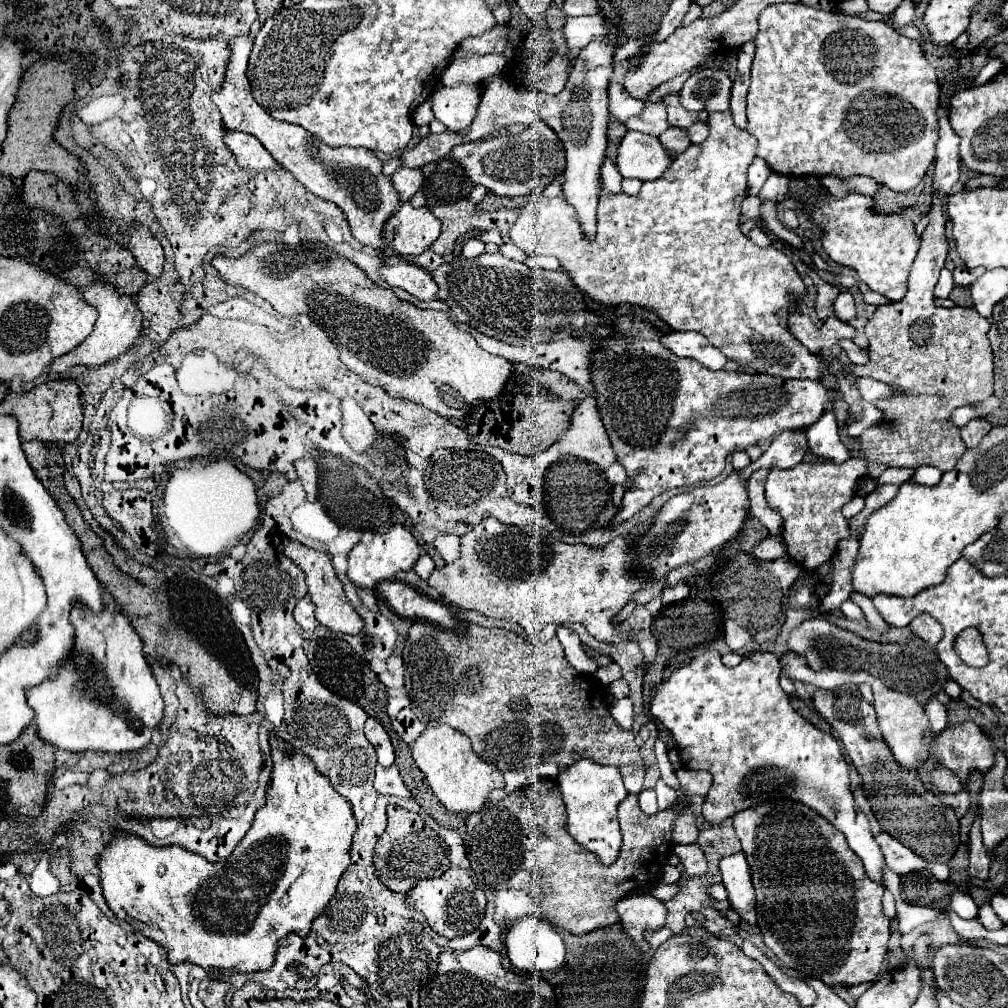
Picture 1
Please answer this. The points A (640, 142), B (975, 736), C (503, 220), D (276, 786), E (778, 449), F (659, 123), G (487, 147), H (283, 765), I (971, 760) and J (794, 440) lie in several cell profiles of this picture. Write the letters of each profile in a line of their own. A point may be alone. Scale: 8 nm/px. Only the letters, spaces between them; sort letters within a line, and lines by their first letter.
A
B I
C
D H
E J
F
G

